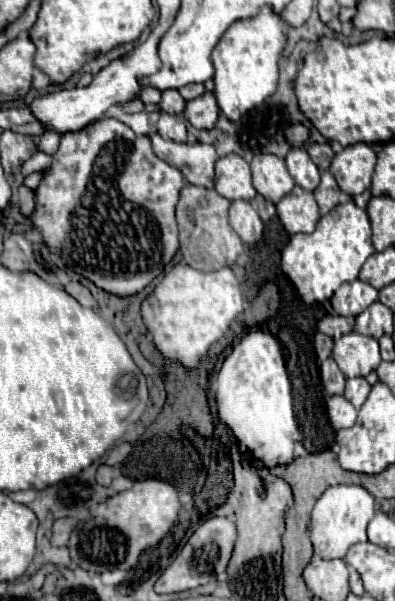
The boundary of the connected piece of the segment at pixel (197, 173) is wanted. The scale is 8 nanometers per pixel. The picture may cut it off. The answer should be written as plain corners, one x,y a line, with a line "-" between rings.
147,132
153,152
165,162
177,166
187,182
203,188
213,188
213,166
217,162
217,152
211,144
177,144
171,140
163,140
157,132

